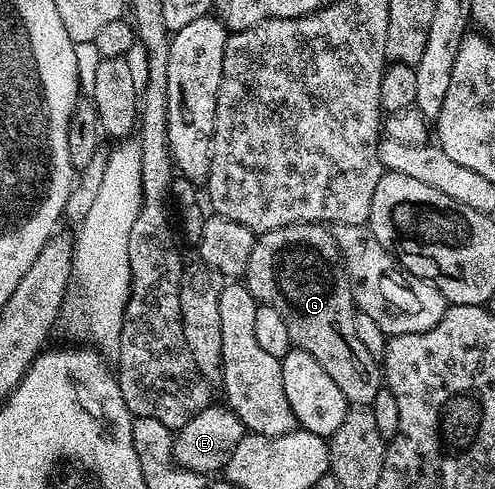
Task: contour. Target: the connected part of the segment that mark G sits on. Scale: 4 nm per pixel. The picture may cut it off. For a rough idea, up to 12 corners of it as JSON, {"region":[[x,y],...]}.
{"region":[[326,224],[256,236],[245,284],[348,406],[381,365]]}

